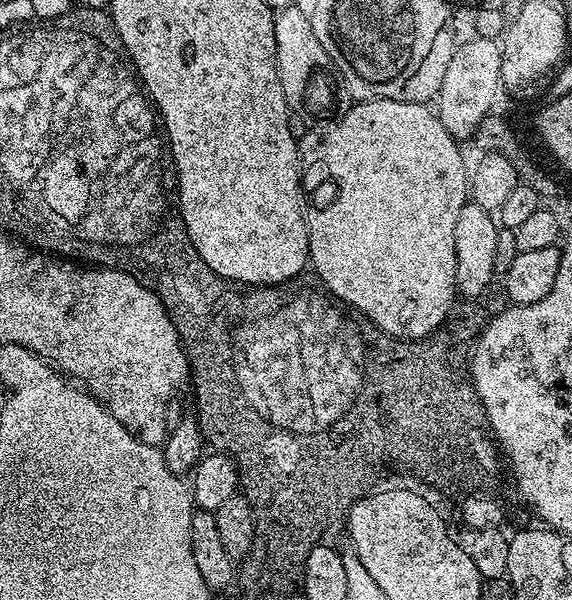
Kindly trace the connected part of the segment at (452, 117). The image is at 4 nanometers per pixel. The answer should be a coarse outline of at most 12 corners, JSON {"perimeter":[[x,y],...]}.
{"perimeter":[[470,37],[443,73],[435,114],[472,140],[501,90],[501,43]]}

